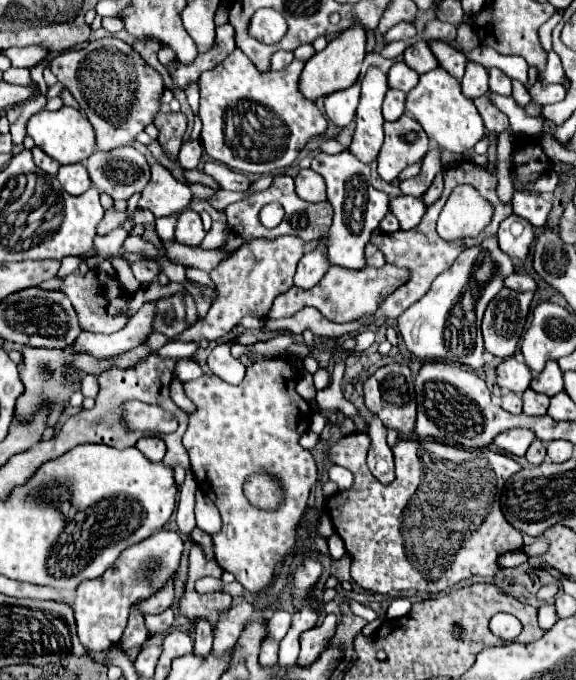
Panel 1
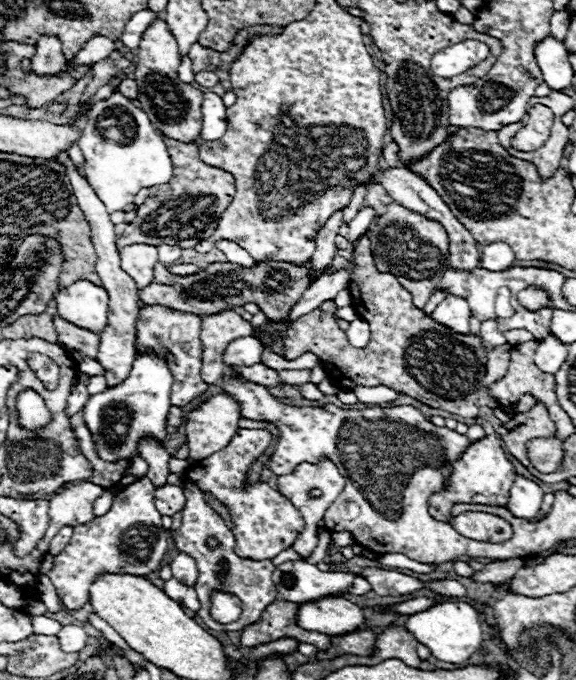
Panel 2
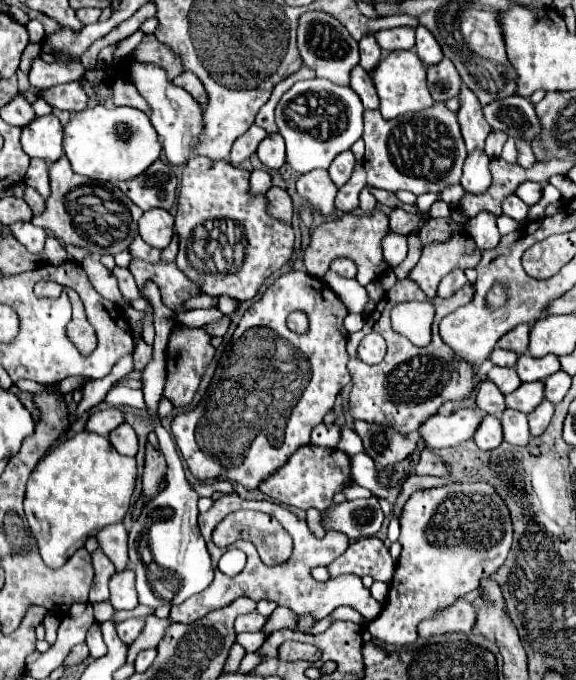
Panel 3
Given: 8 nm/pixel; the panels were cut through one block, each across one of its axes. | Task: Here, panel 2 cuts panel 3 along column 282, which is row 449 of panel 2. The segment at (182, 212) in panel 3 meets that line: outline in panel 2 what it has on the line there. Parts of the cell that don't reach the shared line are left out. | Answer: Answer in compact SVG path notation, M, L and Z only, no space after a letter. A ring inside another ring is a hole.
M238 430L228 448L208 456L202 462L196 462L192 470L186 472L190 480L194 480L202 490L212 492L220 502L230 508L236 536L236 554L240 558L250 560L272 560L282 550L290 548L300 530L304 528L304 518L292 506L288 498L284 498L278 490L274 490L266 482L256 482L244 488L244 476L248 466L272 444L272 434L268 430Z

